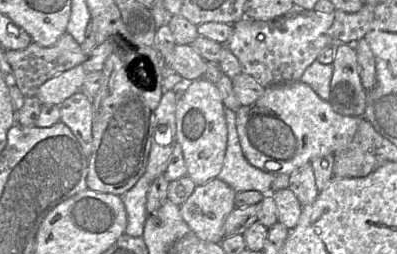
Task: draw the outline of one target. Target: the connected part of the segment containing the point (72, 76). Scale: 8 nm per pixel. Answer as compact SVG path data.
M82 65L63 72L45 82L36 94L42 105L60 106L64 101L81 92L87 72Z

